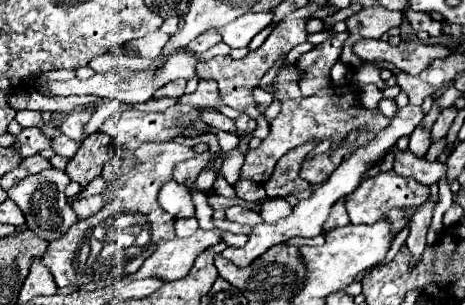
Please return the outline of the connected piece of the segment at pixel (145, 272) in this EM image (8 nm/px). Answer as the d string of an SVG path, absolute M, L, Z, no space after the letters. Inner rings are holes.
M198 229L190 237L174 237L170 241L156 243L156 251L142 263L142 267L130 277L160 277L164 281L174 281L184 277L194 259L208 247L222 241L222 229Z

